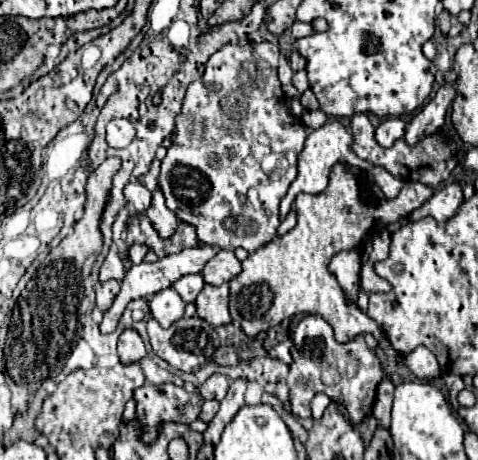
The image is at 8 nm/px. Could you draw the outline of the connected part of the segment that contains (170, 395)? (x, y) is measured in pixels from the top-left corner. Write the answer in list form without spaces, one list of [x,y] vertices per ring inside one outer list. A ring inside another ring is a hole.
[[[146,383],[142,385],[142,389],[136,389],[134,397],[138,401],[136,417],[146,427],[144,441],[152,441],[152,429],[156,429],[162,421],[190,425],[198,419],[202,407],[202,397],[198,393],[190,395],[174,383]]]

